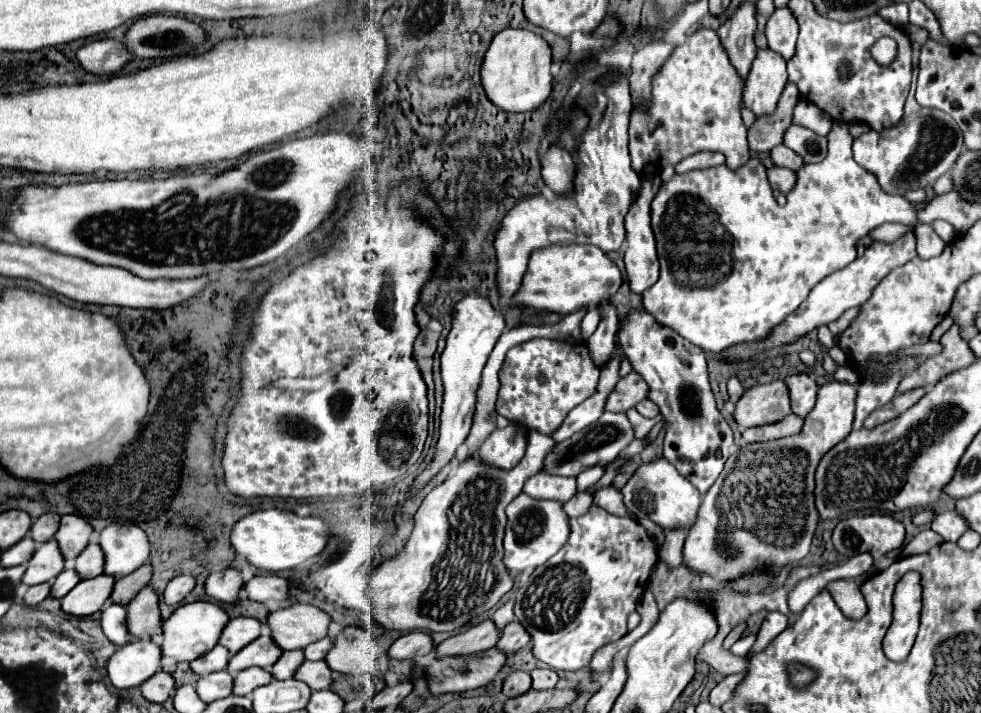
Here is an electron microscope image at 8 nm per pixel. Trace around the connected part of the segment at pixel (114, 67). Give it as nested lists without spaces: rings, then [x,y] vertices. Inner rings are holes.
[[[98,38],[98,40],[86,42],[82,48],[78,48],[76,58],[86,72],[100,74],[100,76],[114,74],[126,62],[132,60],[132,56],[128,56],[124,44],[110,40],[110,38]]]

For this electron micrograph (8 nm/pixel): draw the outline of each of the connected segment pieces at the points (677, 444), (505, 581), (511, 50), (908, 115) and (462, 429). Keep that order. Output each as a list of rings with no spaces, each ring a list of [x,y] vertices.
[[[634,308],[622,318],[616,338],[622,354],[630,360],[632,370],[648,384],[646,398],[658,404],[660,414],[664,416],[664,458],[698,488],[700,496],[704,496],[734,450],[732,428],[716,408],[708,382],[704,350],[684,340],[672,328],[658,324],[644,308]]]
[[[529,430],[524,458],[516,464],[516,468],[498,472],[496,468],[480,464],[478,456],[474,456],[464,460],[450,480],[428,492],[414,514],[414,530],[408,540],[410,544],[404,548],[406,554],[402,552],[384,562],[370,578],[370,610],[378,624],[400,632],[458,632],[466,628],[470,620],[486,614],[512,588],[512,576],[508,576],[508,570],[502,566],[502,538],[506,526],[504,508],[522,492],[524,482],[540,470],[540,462],[552,444],[556,442],[550,436]]]
[[[506,28],[498,32],[484,56],[480,78],[482,88],[490,102],[504,112],[530,112],[536,110],[550,96],[552,74],[550,74],[550,46],[544,38],[528,30]]]
[[[910,92],[900,124],[884,132],[870,130],[858,136],[853,140],[852,151],[854,160],[878,178],[878,184],[886,194],[904,196],[908,190],[932,186],[952,168],[956,156],[962,152],[962,132],[952,116],[920,106],[914,92]]]
[[[468,292],[460,302],[452,308],[452,330],[446,340],[446,348],[442,352],[442,382],[444,382],[444,404],[440,414],[440,438],[438,438],[438,452],[434,462],[428,470],[424,470],[416,482],[410,486],[410,494],[416,494],[430,478],[452,460],[456,448],[468,436],[468,424],[472,424],[472,404],[476,404],[476,390],[480,386],[480,372],[500,338],[502,330],[506,328],[504,316],[492,308],[490,300],[478,292]]]

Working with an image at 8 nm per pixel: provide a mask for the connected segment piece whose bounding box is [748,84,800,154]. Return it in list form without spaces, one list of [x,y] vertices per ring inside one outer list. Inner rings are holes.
[[[788,84],[778,100],[774,114],[758,116],[748,128],[748,146],[752,152],[770,152],[774,146],[782,144],[784,128],[792,124],[792,108],[798,104],[800,94],[796,92],[794,84]]]

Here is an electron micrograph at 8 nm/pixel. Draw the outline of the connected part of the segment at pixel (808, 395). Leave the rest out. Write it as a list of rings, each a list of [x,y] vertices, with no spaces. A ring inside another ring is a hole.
[[[792,374],[786,378],[788,390],[790,390],[790,400],[792,400],[792,412],[796,416],[806,416],[814,404],[816,404],[816,392],[818,386],[812,376],[808,374]]]

